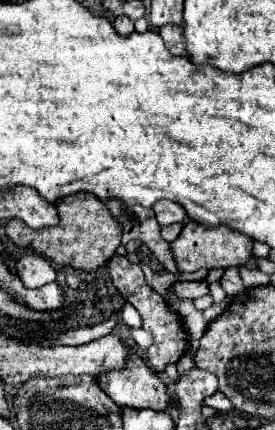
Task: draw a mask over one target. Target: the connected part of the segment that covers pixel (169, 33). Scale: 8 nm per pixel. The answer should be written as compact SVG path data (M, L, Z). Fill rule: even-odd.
M164 25L158 29L158 35L162 37L166 49L172 55L186 55L184 41L182 41L182 27L180 25Z

